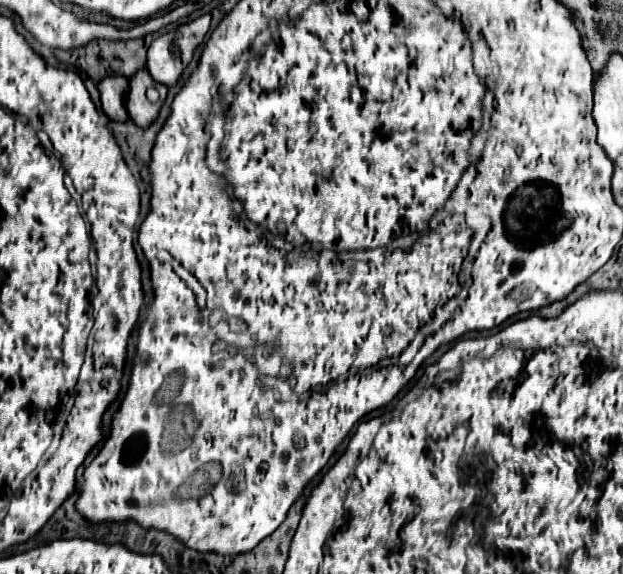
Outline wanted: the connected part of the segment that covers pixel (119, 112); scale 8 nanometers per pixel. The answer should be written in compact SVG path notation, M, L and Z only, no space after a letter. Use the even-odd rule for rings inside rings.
M122 75L104 77L98 83L98 91L100 91L102 111L108 115L108 119L126 123L128 121L128 113L126 113L124 97L126 97L126 91L128 91L128 79L122 77Z

